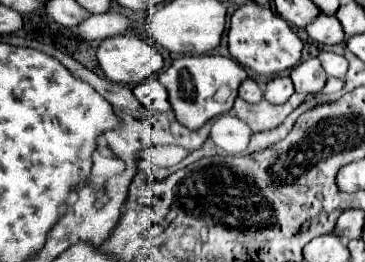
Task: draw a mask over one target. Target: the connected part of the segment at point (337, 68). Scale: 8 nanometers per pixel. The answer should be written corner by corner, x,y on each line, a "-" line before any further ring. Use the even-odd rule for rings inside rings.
320,52
318,56
322,68
326,70
328,76
334,76
334,78
344,78
346,70
348,70
348,60
340,54
334,54
334,52

